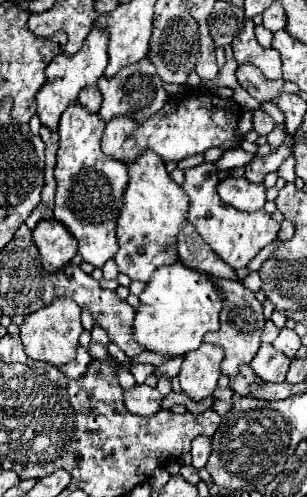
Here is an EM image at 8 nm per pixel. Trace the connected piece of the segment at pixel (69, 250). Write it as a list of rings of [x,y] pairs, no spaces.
[[[43,219],[33,229],[33,241],[41,253],[45,271],[55,273],[77,255],[77,239],[57,219]]]

